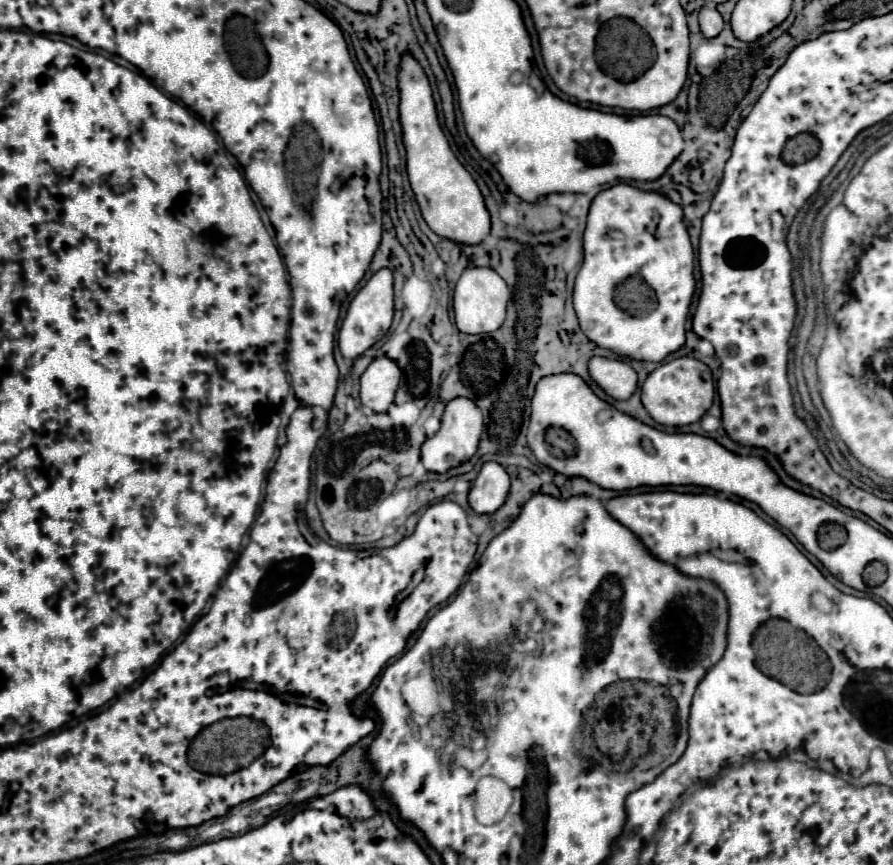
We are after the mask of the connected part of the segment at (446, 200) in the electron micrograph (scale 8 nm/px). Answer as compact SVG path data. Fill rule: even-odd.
M409 53L401 57L401 69L397 71L397 85L401 89L399 117L403 129L403 145L407 151L407 177L413 187L423 219L437 235L445 239L467 245L481 243L489 235L491 227L489 211L485 209L475 179L451 153L451 147L437 119L429 79L419 61L415 57L409 57Z

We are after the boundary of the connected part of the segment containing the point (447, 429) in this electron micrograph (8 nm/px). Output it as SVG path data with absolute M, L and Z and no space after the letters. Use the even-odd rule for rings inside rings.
M455 397L453 401L445 403L445 413L441 417L441 429L429 437L421 447L421 461L427 471L445 473L461 463L465 463L469 457L475 455L477 443L483 431L483 413L469 401L467 397Z

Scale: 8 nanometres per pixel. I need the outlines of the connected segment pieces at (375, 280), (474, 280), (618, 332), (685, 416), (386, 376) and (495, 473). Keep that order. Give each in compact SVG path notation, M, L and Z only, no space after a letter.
M379 269L355 295L351 301L347 315L339 329L339 349L345 359L357 359L363 351L367 351L371 345L375 345L385 333L389 331L393 321L393 273L389 269Z
M469 267L461 273L453 293L455 325L461 333L491 333L505 321L505 307L511 293L507 283L489 267Z
M617 183L605 191L601 191L589 209L589 217L587 217L587 227L585 227L585 235L583 235L583 265L575 277L575 289L573 289L573 307L579 319L579 325L583 329L583 333L599 347L611 349L617 355L625 355L631 359L641 359L641 361L663 361L669 353L677 351L683 343L685 343L685 321L689 315L689 305L695 293L695 277L693 277L693 247L689 241L689 233L685 229L683 217L681 217L681 205L673 205L673 201L669 201L669 197L661 197L661 193L657 191L643 191L637 189L629 183Z
M679 357L669 363L659 365L643 383L641 399L647 413L661 425L681 427L699 421L711 407L715 397L713 379L705 379L703 373L709 373L709 367L693 357Z
M377 357L361 375L361 403L375 413L385 413L395 399L401 369L389 357Z
M497 461L483 463L477 479L471 483L469 505L475 513L495 513L509 493L509 475Z

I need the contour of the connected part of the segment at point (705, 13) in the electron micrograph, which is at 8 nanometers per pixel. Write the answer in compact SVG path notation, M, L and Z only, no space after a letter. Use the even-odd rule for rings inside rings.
M705 5L699 11L699 25L701 25L701 33L705 37L715 37L723 29L723 17L713 5Z

